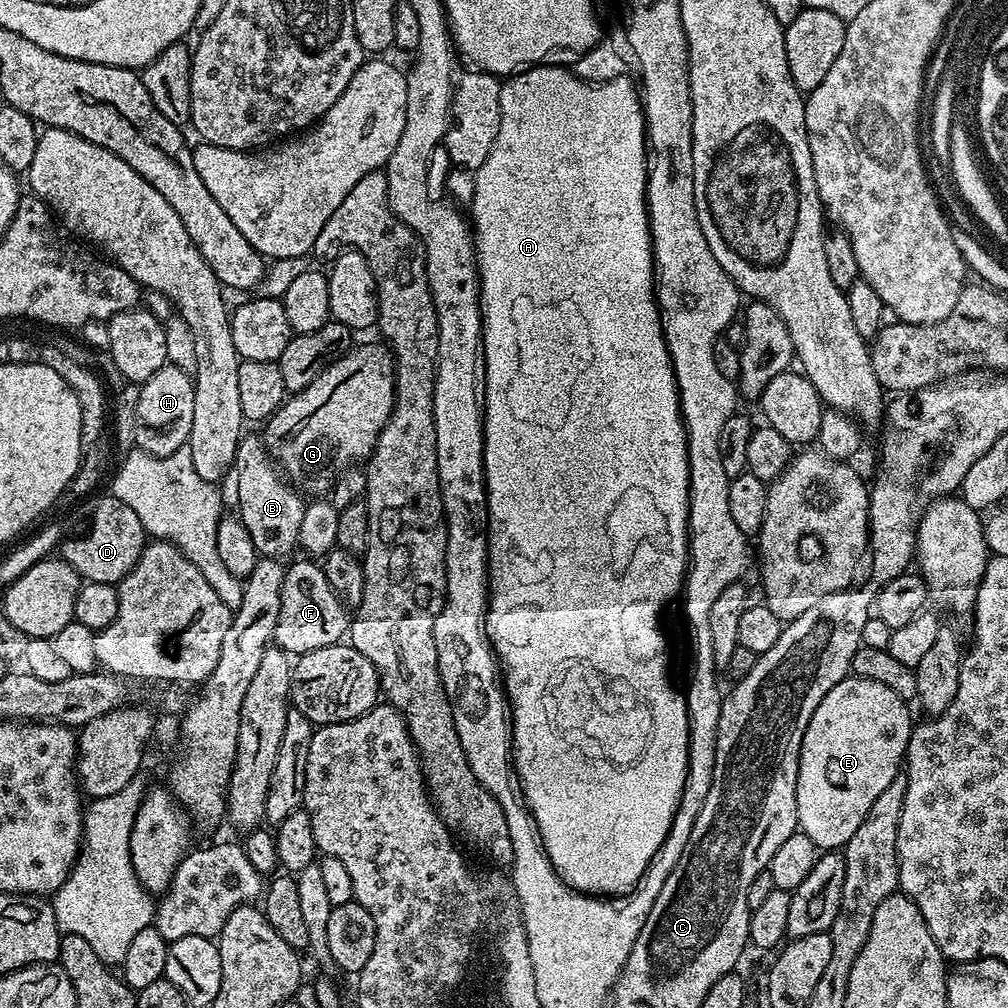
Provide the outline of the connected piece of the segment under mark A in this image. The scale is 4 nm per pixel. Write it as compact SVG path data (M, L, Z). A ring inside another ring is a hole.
M528 66L528 67L525 67L525 68L524 68L524 69L523 69L523 70L520 70L520 71L517 71L517 72L516 72L516 73L515 73L515 74L513 74L513 75L511 75L511 76L509 76L509 77L507 77L507 79L505 79L505 80L504 80L504 81L503 81L503 83L501 83L501 85L500 85L500 125L499 125L499 126L498 126L498 138L494 138L494 146L493 146L493 147L492 147L492 149L491 149L491 150L490 150L490 154L489 154L489 155L488 155L488 157L487 157L487 158L486 158L486 162L482 162L482 166L481 166L481 168L480 168L480 169L478 169L478 170L477 170L477 171L476 171L476 181L475 181L475 182L474 182L474 190L473 190L473 198L472 198L472 201L471 201L471 203L470 203L470 209L472 209L472 212L471 212L471 211L470 211L470 227L471 227L471 229L472 229L472 231L473 231L473 233L474 233L474 239L475 239L475 242L476 242L476 271L477 271L477 272L479 272L479 273L480 273L480 318L481 318L481 321L482 321L482 335L483 335L483 337L484 337L484 369L485 369L485 370L486 370L486 382L485 382L485 383L484 383L484 478L485 478L485 481L486 481L486 487L487 487L487 490L488 490L488 583L489 583L489 585L490 585L490 595L489 595L489 598L488 598L488 610L487 610L487 613L486 613L486 615L485 615L485 618L484 618L484 635L485 635L485 636L487 636L487 637L488 637L488 642L489 642L489 644L491 644L491 646L492 646L492 650L493 650L493 652L495 652L495 653L496 653L496 659L497 659L497 661L498 661L498 667L499 667L499 669L500 669L500 671L501 671L501 673L502 673L502 683L503 683L503 685L504 685L504 694L505 694L505 696L507 696L507 698L508 698L508 707L509 707L509 709L510 709L510 723L511 723L511 725L512 725L512 763L513 763L513 765L514 765L514 767L515 767L515 770L516 770L516 778L517 778L517 781L518 781L518 788L519 788L519 791L520 791L520 792L521 792L521 793L522 793L522 795L523 795L523 797L524 797L524 803L525 803L525 804L527 804L527 806L528 806L528 810L529 810L529 812L531 812L531 814L532 814L532 817L533 817L533 818L535 818L535 820L536 820L536 825L537 825L537 826L538 826L538 830L539 830L539 831L540 831L540 837L541 837L541 838L542 838L542 842L543 842L543 843L544 843L544 849L545 849L545 850L546 850L546 854L547 854L547 855L548 855L548 857L549 857L549 858L550 858L550 862L551 862L551 863L552 863L552 867L553 867L553 868L555 868L555 870L556 870L556 873L558 873L558 875L560 875L560 878L561 878L561 880L563 880L563 881L564 881L564 883L565 883L565 884L567 884L567 885L568 885L568 887L569 887L569 888L571 888L571 889L573 889L573 890L575 890L575 891L577 891L577 892L582 892L582 893L585 893L585 894L628 894L628 893L631 893L631 892L632 892L632 891L633 891L633 889L635 889L635 887L636 887L636 885L637 885L637 884L639 884L639 882L640 882L640 879L642 879L642 877L644 877L644 872L645 872L645 870L647 870L647 868L648 868L648 867L649 867L649 866L650 866L650 862L651 862L651 861L652 861L652 859L653 859L653 858L654 858L654 854L658 854L658 850L659 850L659 849L660 849L660 847L661 847L661 846L662 846L662 842L663 842L663 841L664 841L664 839L665 839L665 838L666 838L666 834L667 834L667 833L668 833L668 831L669 831L669 830L670 830L670 826L671 826L671 825L672 825L672 823L673 823L673 822L674 822L674 818L675 818L675 817L676 817L676 811L677 811L677 810L678 810L678 806L679 806L679 805L680 805L680 799L681 799L681 798L682 798L682 790L683 790L683 789L684 789L684 783L685 783L685 782L686 782L686 774L687 774L687 773L688 773L688 707L687 707L687 706L686 706L686 702L685 702L685 701L684 701L684 692L683 692L683 691L681 691L681 689L679 689L679 690L678 690L678 689L676 689L676 684L675 684L675 682L674 682L674 681L672 681L672 668L671 668L671 666L670 666L670 665L668 665L668 640L667 640L667 638L666 638L666 637L664 637L664 628L663 628L663 626L662 626L662 625L660 625L660 615L662 615L662 614L663 614L663 612L664 612L664 607L666 607L666 606L667 606L667 604L668 604L668 603L670 603L670 602L671 602L671 600L672 600L672 599L674 599L674 598L675 598L675 596L676 596L676 599L677 599L677 597L679 597L679 596L680 596L680 595L681 595L681 592L682 592L682 589L683 589L683 587L684 587L684 585L685 585L685 583L686 583L686 573L687 573L687 571L688 571L688 569L689 569L689 567L690 567L690 553L689 553L689 551L688 551L688 434L687 434L687 431L686 431L686 429L685 429L685 426L684 426L684 417L683 417L683 416L681 416L681 415L680 415L680 392L679 392L679 390L678 390L678 389L677 389L677 388L676 388L676 371L674 371L674 369L672 369L672 355L670 355L670 353L668 353L668 343L667 343L667 342L665 342L665 341L664 341L664 326L663 326L663 324L661 324L661 323L660 323L660 309L659 309L659 307L658 307L658 305L657 305L657 302L656 302L656 294L655 294L655 291L654 291L654 257L653 257L653 254L652 254L652 230L651 230L651 228L649 228L649 226L648 226L648 202L647 202L647 199L646 199L646 197L647 197L647 194L648 194L648 177L649 177L649 175L650 175L650 156L649 156L649 153L648 153L648 152L647 152L647 151L646 151L646 125L645 125L645 122L644 122L644 110L643 110L643 107L642 107L642 96L641 96L641 93L640 93L640 92L639 92L639 91L638 91L638 88L637 88L637 85L636 85L636 84L635 84L635 83L633 83L633 81L632 81L632 84L633 84L633 85L632 85L632 84L631 84L631 82L630 82L630 81L628 81L628 79L629 79L629 77L628 77L628 76L627 76L627 75L622 75L622 76L619 76L619 77L618 77L618 78L614 78L614 79L613 79L613 80L604 80L604 81L603 81L603 82L601 82L601 84L594 84L594 83L591 83L591 82L589 82L589 81L587 81L587 80L585 80L585 79L583 79L583 78L581 78L581 77L580 77L580 76L579 76L579 75L577 75L577 73L576 73L576 72L575 72L575 71L572 71L572 72L573 72L573 73L572 73L572 72L567 72L567 70L566 70L566 69L564 69L564 68L544 68L544 67L548 67L548 66Z

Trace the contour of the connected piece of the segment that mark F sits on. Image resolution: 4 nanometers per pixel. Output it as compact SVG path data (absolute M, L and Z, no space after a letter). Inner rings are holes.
M303 558L287 565L282 582L282 606L272 635L275 647L283 648L293 657L318 650L322 646L339 644L349 635L350 612L334 594L323 567L315 559Z

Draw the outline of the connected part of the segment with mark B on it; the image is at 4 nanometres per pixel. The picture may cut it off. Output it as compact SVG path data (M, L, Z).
M245 435L241 439L234 468L237 471L236 500L240 503L238 518L246 526L257 553L264 558L284 558L291 548L298 545L305 497L266 459L264 441L259 435Z

